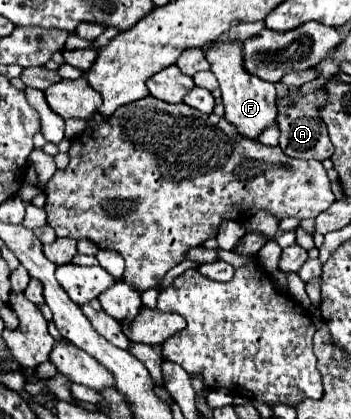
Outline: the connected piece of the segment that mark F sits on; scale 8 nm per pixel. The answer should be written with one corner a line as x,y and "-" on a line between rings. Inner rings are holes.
223,41
207,51
207,61
211,63
211,71
215,73
221,89
221,99
225,107
225,119
237,127
239,135
245,139
257,139
265,129
273,127
277,121
275,113
275,99
277,91
275,85
267,81
259,81
259,77
251,77
249,73
243,73
243,45

